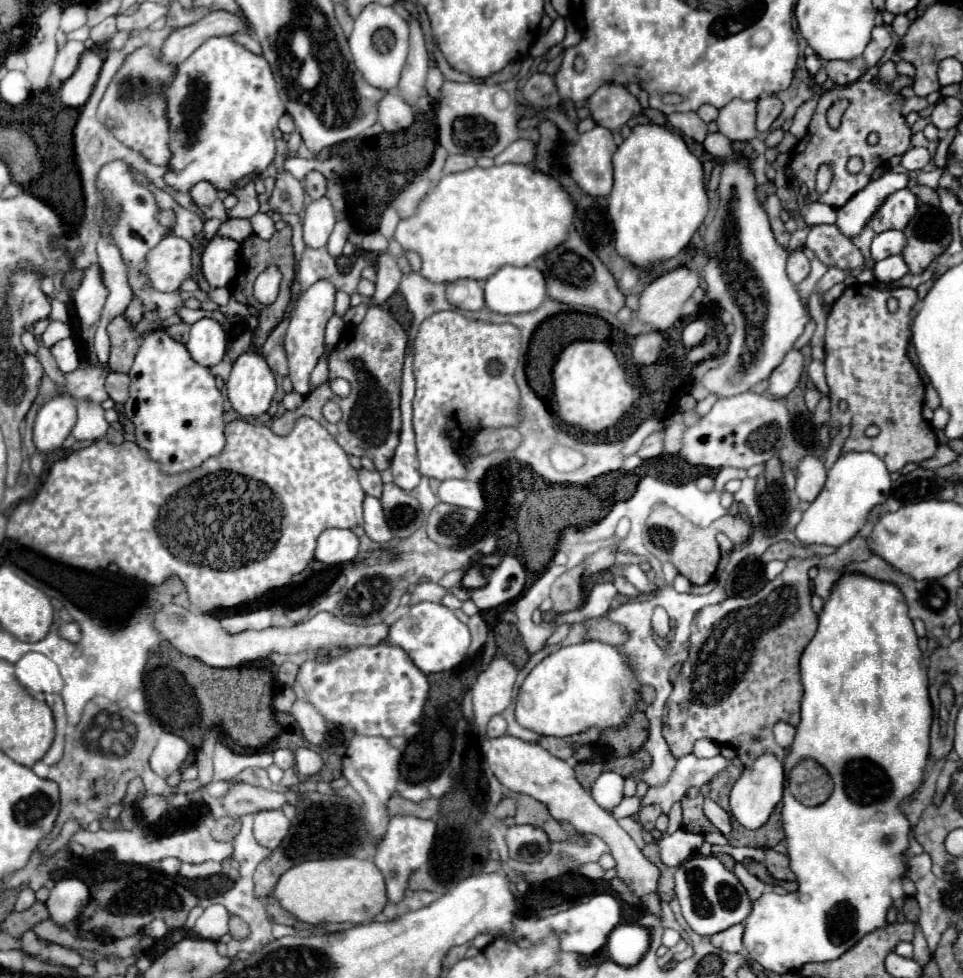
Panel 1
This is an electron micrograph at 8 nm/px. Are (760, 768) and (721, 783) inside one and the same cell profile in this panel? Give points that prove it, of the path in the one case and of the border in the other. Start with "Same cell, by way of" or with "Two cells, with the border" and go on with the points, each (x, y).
Two cells, with the border (730, 812), (729, 795), (732, 791), (732, 788), (734, 787), (734, 784), (736, 783), (736, 780), (740, 777), (743, 767)

